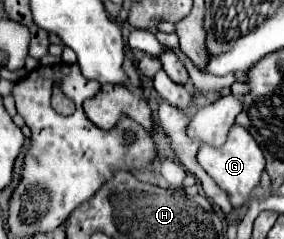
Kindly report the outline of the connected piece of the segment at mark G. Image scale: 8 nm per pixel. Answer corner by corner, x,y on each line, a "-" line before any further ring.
241,125
231,127
227,143
221,147
201,145
201,149
197,153
197,161
209,173
209,177
213,177
217,181
217,185
229,193
231,203
235,207
241,207
249,201
249,193
259,183
261,173
265,169
265,157
261,153
261,149
257,147
257,141

